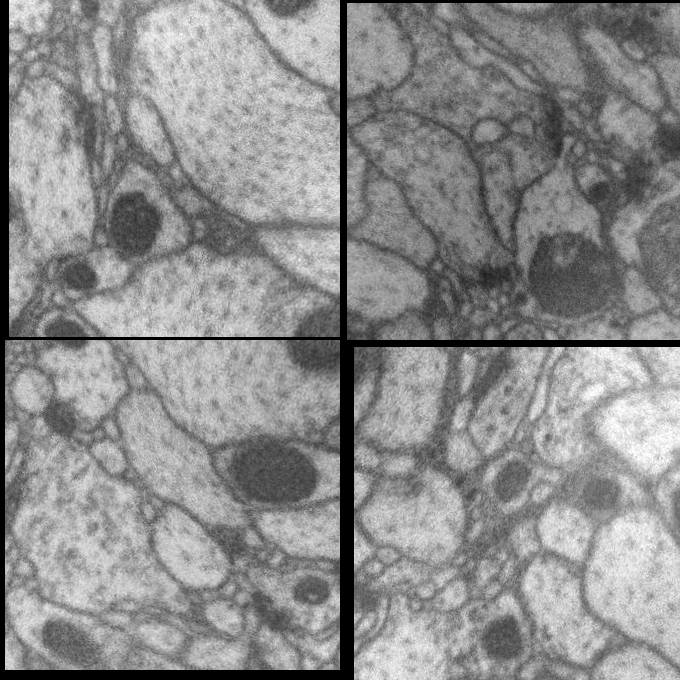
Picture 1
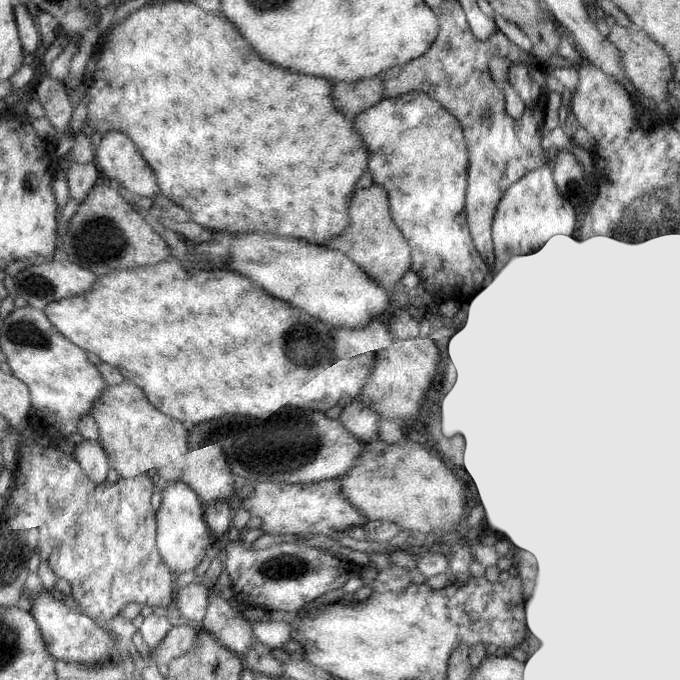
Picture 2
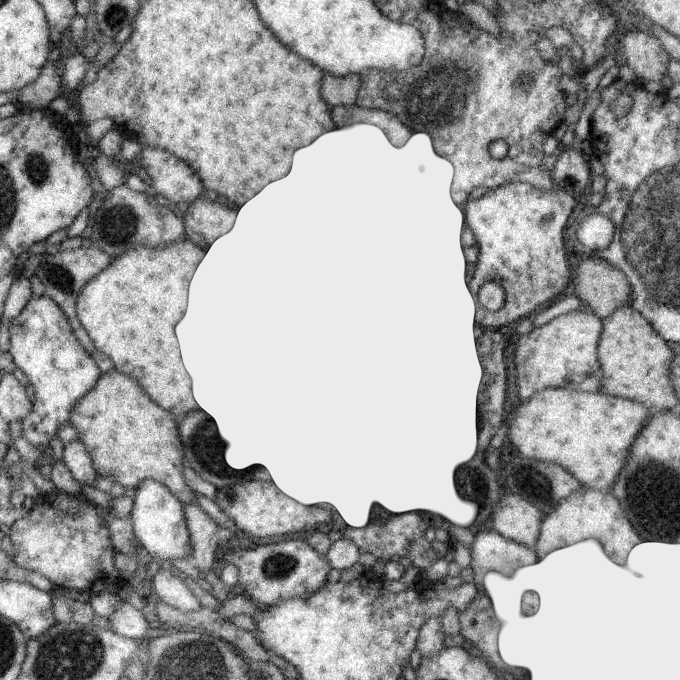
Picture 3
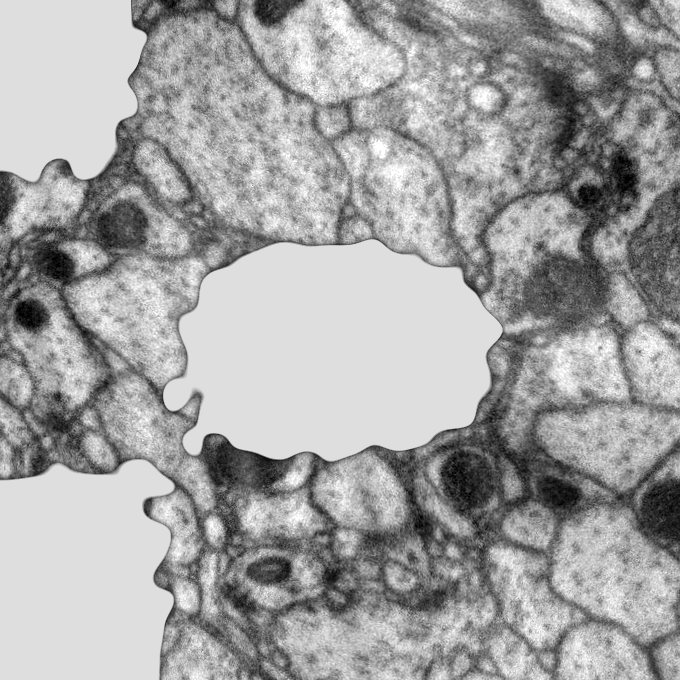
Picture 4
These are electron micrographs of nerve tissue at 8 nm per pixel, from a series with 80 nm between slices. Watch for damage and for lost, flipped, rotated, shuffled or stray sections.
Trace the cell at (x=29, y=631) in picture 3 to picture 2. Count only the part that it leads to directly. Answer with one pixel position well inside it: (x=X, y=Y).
(x=67, y=635)

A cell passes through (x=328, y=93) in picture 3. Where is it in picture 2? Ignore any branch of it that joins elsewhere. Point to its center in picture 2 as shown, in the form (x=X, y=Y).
(x=356, y=96)

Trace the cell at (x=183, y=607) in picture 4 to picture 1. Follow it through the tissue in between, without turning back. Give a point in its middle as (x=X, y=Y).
(x=223, y=615)

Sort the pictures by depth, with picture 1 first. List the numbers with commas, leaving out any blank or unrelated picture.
1, 2, 4, 3

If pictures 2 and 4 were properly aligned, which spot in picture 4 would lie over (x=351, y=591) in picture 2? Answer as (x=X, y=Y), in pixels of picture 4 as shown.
(x=331, y=604)

